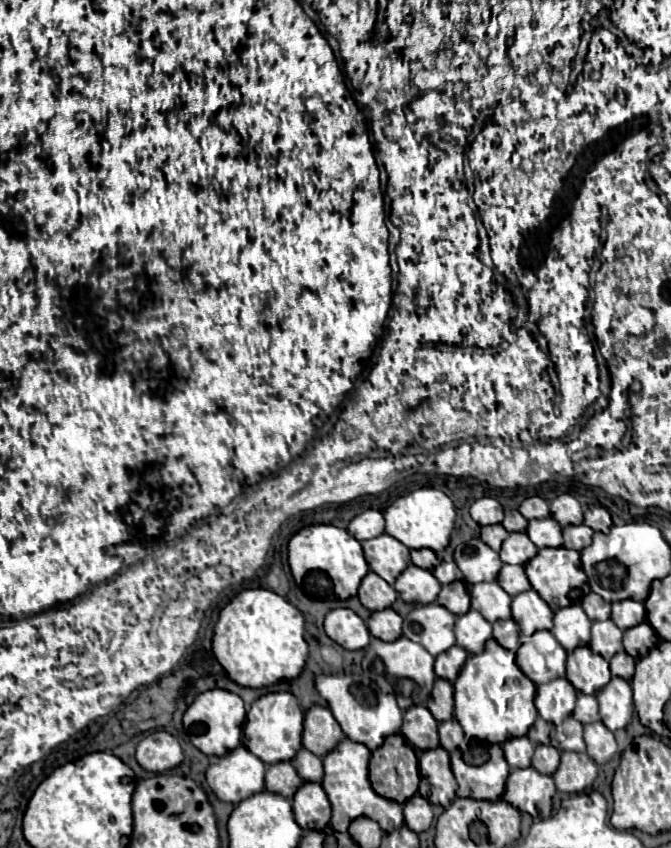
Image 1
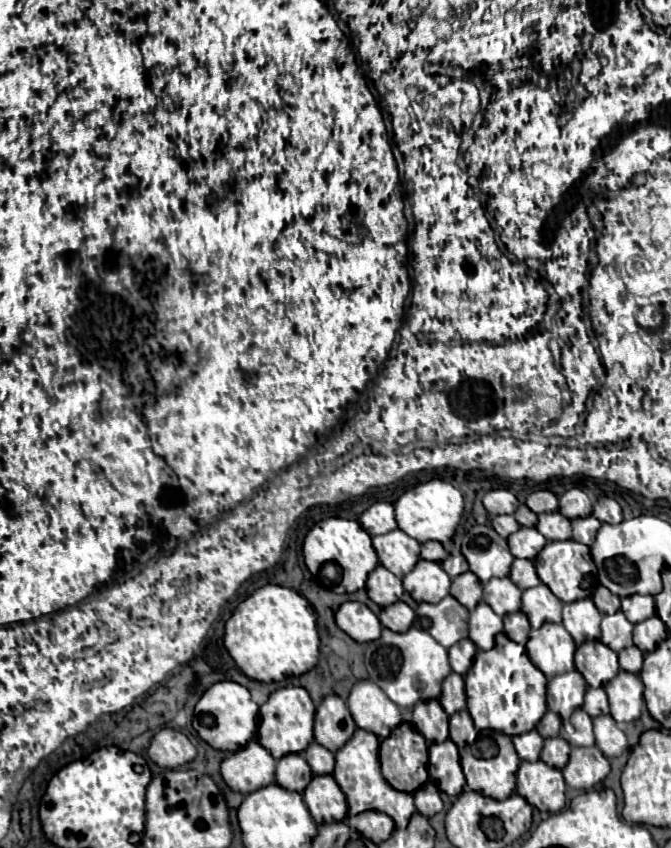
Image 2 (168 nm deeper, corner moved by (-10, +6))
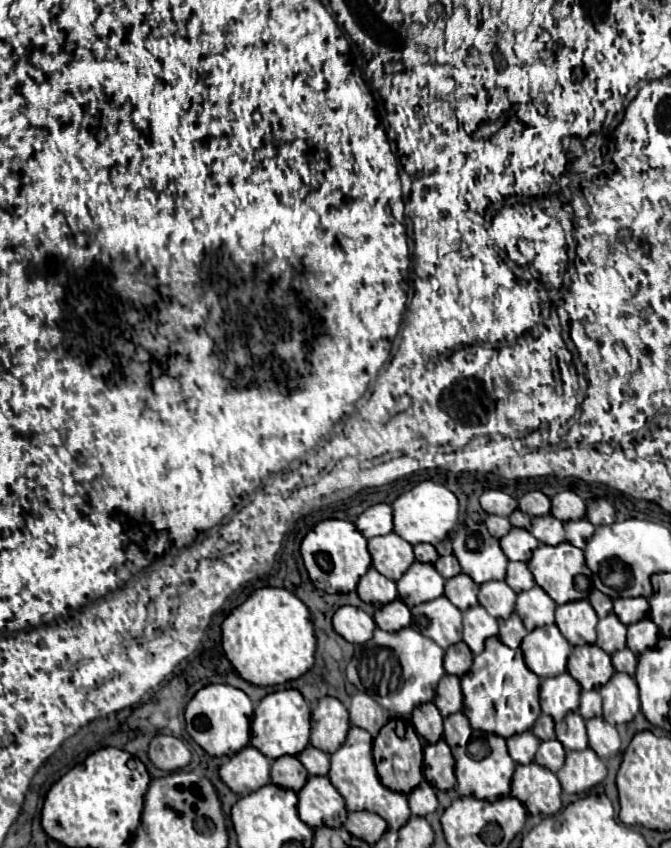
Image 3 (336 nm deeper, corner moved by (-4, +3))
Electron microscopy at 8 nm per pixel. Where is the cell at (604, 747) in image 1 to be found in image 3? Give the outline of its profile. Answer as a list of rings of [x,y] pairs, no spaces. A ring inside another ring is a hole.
[[[595,717],[593,721],[587,721],[587,735],[589,735],[589,747],[601,759],[615,757],[621,749],[621,739],[617,729],[609,725],[603,717]]]

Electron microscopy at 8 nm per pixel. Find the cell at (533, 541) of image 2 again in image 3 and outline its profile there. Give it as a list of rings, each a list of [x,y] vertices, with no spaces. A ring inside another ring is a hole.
[[[513,527],[505,537],[501,537],[501,549],[509,561],[529,561],[539,541],[525,529]]]

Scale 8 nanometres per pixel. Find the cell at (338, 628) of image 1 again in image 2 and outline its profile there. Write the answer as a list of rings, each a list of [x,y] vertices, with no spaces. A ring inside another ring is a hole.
[[[345,602],[335,614],[337,626],[355,642],[371,642],[381,634],[379,618],[361,602]]]

